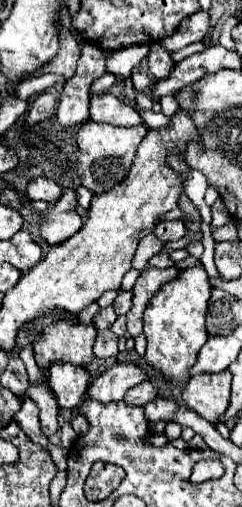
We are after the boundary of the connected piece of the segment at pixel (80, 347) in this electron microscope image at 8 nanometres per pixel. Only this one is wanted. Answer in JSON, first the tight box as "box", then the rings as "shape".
{"box":[34,322,96,370],"shape":[[[56,322],[52,328],[46,328],[42,332],[42,336],[34,342],[34,354],[36,354],[36,362],[40,366],[40,370],[44,370],[48,364],[57,363],[58,360],[62,362],[69,362],[77,366],[86,366],[90,360],[92,360],[92,344],[94,344],[94,338],[96,338],[96,328],[90,324],[90,326],[84,326],[84,324],[72,324],[72,322]]]}

